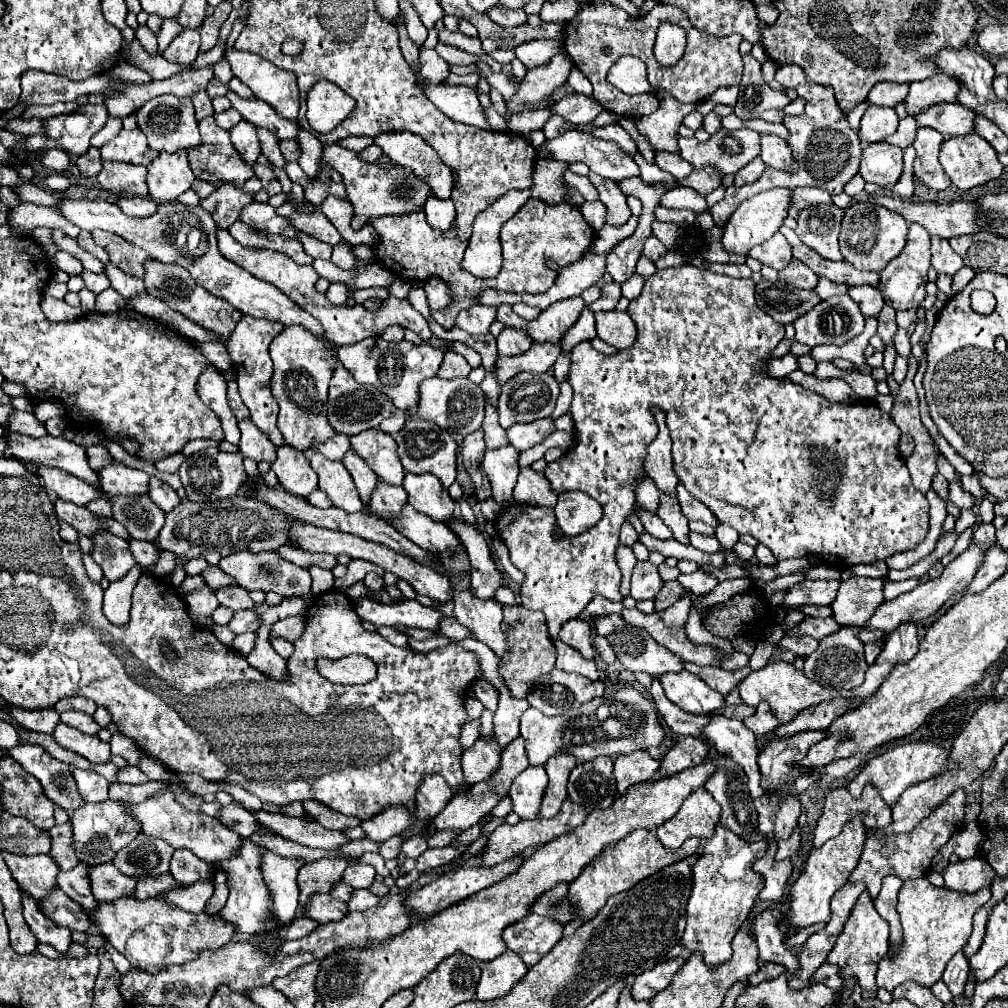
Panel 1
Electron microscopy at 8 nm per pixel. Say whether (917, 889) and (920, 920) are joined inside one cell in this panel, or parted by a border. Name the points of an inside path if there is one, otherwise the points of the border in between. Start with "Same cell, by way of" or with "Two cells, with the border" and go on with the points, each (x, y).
Same cell, by way of (919, 904)

